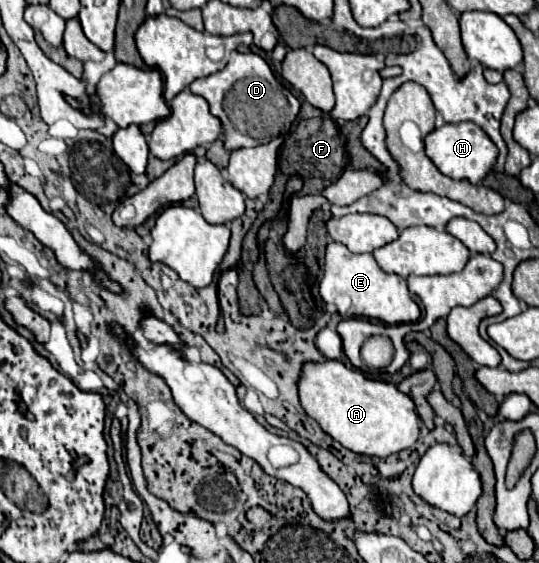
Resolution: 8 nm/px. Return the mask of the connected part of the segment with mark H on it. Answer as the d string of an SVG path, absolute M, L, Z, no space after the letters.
M465 121L465 123L455 123L455 125L445 123L443 127L435 127L425 137L425 153L443 175L457 179L457 181L465 179L469 183L481 183L481 179L493 167L499 151L481 127L477 127L471 121Z

